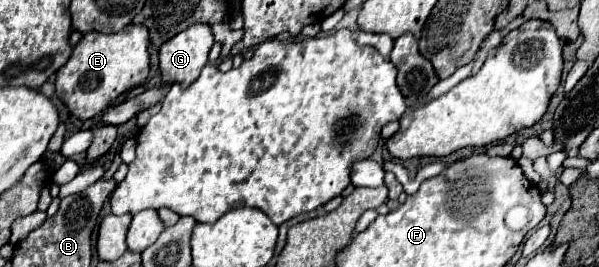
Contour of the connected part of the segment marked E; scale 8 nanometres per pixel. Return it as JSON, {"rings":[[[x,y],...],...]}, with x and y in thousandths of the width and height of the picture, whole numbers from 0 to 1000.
{"rings":[[[217,86],[197,124],[140,124],[120,184],[117,221],[93,273],[93,356],[114,393],[117,423],[137,453],[180,408],[197,356],[237,311],[250,273],[247,109]]]}

